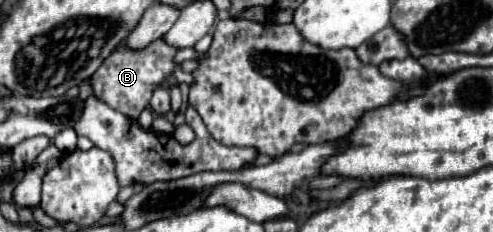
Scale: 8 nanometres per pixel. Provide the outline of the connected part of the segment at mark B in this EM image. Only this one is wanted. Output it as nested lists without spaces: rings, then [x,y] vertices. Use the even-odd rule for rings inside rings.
[[[156,39],[152,45],[148,45],[142,51],[130,51],[126,47],[118,47],[104,63],[100,69],[92,75],[92,87],[94,95],[108,103],[112,109],[124,113],[130,119],[138,119],[142,109],[150,103],[152,91],[156,85],[164,81],[164,77],[170,77],[170,73],[178,67],[174,65],[174,53],[176,49],[166,45],[162,39]]]

